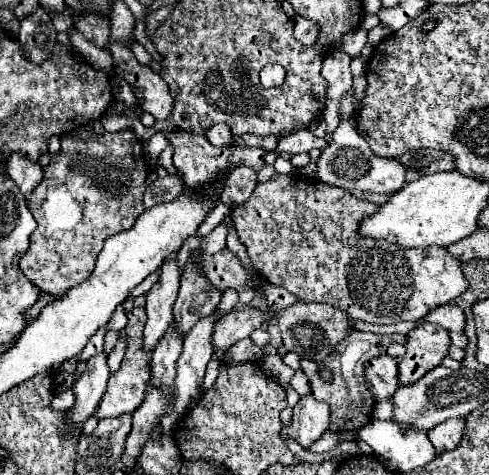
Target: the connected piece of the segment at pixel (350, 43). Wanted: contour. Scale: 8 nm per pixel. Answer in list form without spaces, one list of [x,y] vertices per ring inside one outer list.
[[[356,28],[356,30],[352,30],[352,32],[348,32],[348,34],[344,34],[340,38],[338,48],[344,50],[344,52],[348,52],[350,56],[358,56],[364,44],[366,44],[366,30]]]

